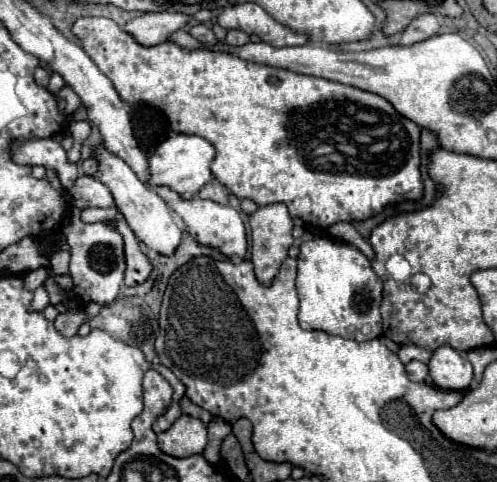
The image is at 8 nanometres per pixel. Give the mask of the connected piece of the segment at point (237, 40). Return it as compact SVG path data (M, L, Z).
M231 29L231 31L227 31L225 43L227 45L245 45L245 43L249 43L249 35L239 29Z

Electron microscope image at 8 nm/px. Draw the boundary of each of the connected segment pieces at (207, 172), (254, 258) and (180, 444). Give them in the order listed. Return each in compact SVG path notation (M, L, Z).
M175 133L169 139L165 139L157 151L149 157L151 167L151 183L155 185L171 185L179 195L183 197L195 197L199 189L211 179L211 161L215 157L215 147L199 137L199 135L187 135L187 133Z
M273 203L259 207L255 213L249 215L249 225L251 225L251 263L255 269L255 277L263 285L271 285L273 277L279 273L281 263L287 259L289 247L293 245L293 221L287 213L287 207L283 203Z
M181 415L167 431L157 435L159 449L173 457L189 457L203 453L207 445L207 427L201 419Z

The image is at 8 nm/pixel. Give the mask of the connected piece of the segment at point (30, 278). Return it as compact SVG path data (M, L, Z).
M37 269L37 271L31 271L31 273L27 273L27 275L23 275L21 277L21 281L23 281L23 287L25 289L29 289L29 291L35 291L37 287L41 287L43 285L43 281L47 279L47 269Z

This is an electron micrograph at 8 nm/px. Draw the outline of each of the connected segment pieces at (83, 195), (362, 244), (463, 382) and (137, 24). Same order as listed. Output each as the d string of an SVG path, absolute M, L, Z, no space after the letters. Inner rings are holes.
M91 175L77 177L75 185L67 191L67 199L77 209L115 207L111 191L97 177L91 177Z
M335 223L335 225L331 225L331 227L327 229L327 233L329 233L331 237L343 241L343 243L349 243L349 245L357 247L367 259L371 259L371 261L375 259L373 247L355 231L355 227L353 227L351 223Z
M443 345L429 359L429 375L441 389L467 391L473 381L473 367L457 349Z
M161 11L161 13L145 13L141 17L135 17L129 21L123 29L133 35L133 39L145 47L159 45L169 39L169 35L189 23L189 17L183 13L171 13L171 11Z

